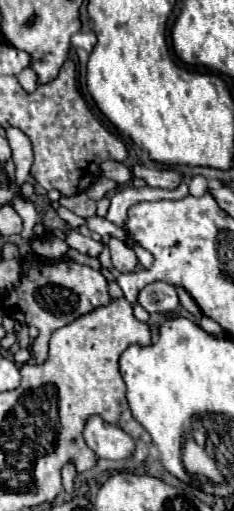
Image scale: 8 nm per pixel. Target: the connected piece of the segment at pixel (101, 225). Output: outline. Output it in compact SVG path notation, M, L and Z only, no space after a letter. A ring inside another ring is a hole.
M93 216L93 218L87 220L87 224L89 224L91 232L97 232L97 234L101 234L101 236L115 236L115 238L119 238L119 240L123 240L123 242L129 242L127 232L125 232L121 226L113 224L113 222L105 220L105 218Z

